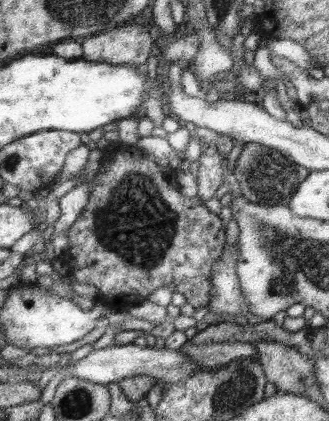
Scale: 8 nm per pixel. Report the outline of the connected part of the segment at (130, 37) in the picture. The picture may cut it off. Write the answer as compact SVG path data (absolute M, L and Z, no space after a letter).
M129 23L124 27L115 28L111 32L90 36L89 39L80 41L83 45L82 58L90 62L105 62L113 65L137 64L141 67L141 65L146 64L147 59L153 53L154 40L154 37L146 28Z

